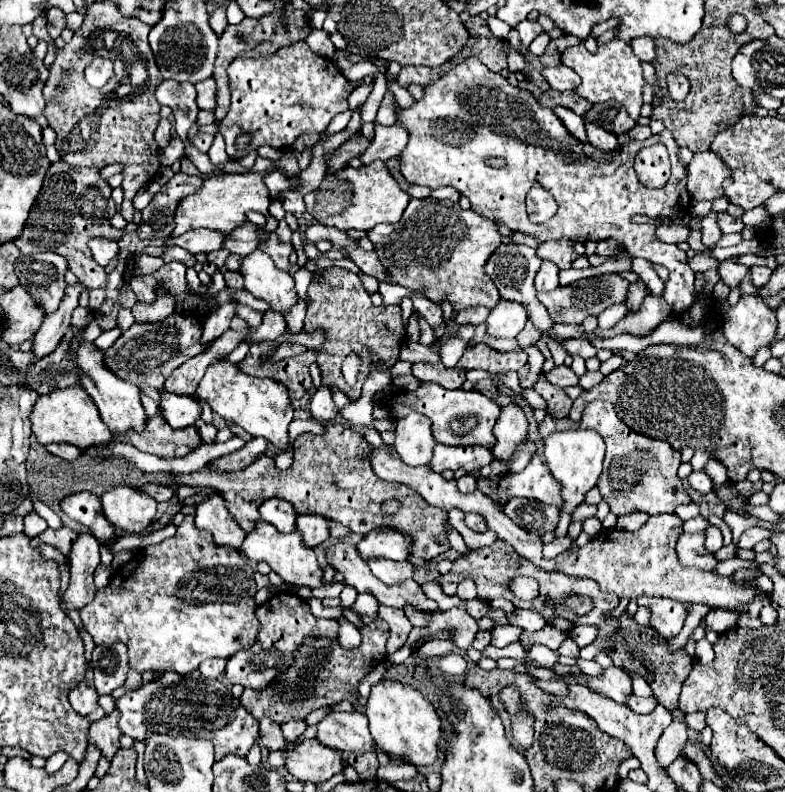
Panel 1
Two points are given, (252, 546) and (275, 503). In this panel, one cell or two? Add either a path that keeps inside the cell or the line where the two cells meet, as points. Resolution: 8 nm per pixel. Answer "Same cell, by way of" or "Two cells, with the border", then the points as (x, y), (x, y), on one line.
Two cells, with the border (261, 517), (268, 524), (272, 524), (272, 526), (276, 528), (278, 532), (290, 533), (296, 531)

